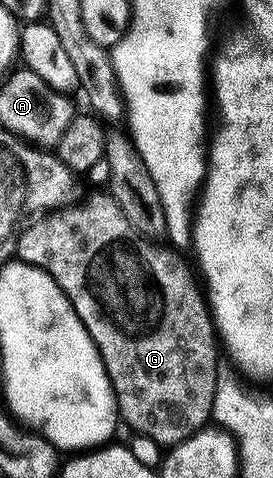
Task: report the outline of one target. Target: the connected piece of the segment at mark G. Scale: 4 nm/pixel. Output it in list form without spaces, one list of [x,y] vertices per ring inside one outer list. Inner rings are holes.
[[[106,191],[103,192],[89,197],[84,204],[71,202],[64,207],[48,211],[46,214],[35,218],[37,220],[33,221],[23,233],[21,233],[22,231],[18,233],[17,256],[18,259],[24,260],[27,264],[35,264],[38,268],[45,269],[71,300],[73,310],[77,310],[85,330],[89,330],[89,334],[99,351],[99,357],[103,360],[107,376],[111,379],[111,388],[115,392],[115,403],[122,423],[124,425],[127,423],[132,428],[130,430],[132,433],[145,438],[153,438],[153,442],[157,442],[160,446],[174,446],[180,444],[182,440],[188,440],[195,433],[202,432],[205,425],[211,420],[211,407],[213,406],[213,394],[215,393],[215,373],[217,371],[217,363],[215,364],[217,333],[213,327],[211,313],[207,307],[204,293],[193,275],[192,265],[190,268],[179,257],[182,255],[174,247],[166,246],[167,248],[162,248],[161,245],[154,244],[156,242],[154,239],[148,238],[142,232],[139,232],[133,222],[123,213],[121,205],[114,197]]]

